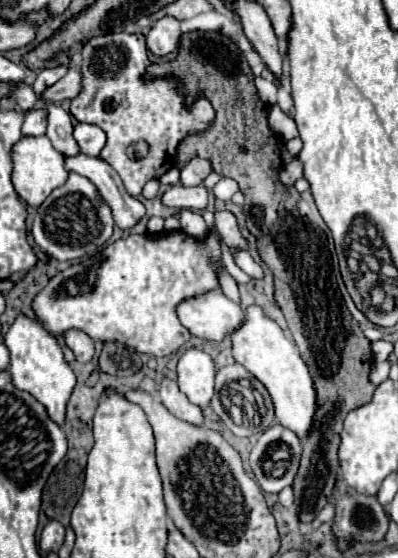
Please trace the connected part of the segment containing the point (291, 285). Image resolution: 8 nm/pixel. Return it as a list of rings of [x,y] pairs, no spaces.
[[[216,32],[182,34],[178,56],[174,60],[160,58],[156,64],[152,60],[144,74],[146,80],[168,76],[180,80],[178,88],[186,96],[186,104],[192,104],[204,92],[216,110],[216,118],[210,128],[206,128],[206,132],[190,134],[182,140],[182,144],[178,144],[176,166],[184,168],[194,156],[202,156],[212,162],[214,172],[240,184],[240,190],[246,198],[246,226],[256,238],[256,250],[260,258],[274,276],[274,298],[314,380],[318,408],[314,414],[314,424],[304,438],[302,462],[294,480],[298,516],[300,522],[308,524],[334,494],[334,484],[340,476],[338,444],[346,414],[368,404],[376,390],[376,386],[368,380],[374,362],[370,342],[362,334],[358,322],[350,316],[340,296],[330,266],[328,248],[322,244],[314,228],[298,214],[292,190],[288,190],[278,180],[282,166],[278,152],[280,140],[268,126],[268,104],[258,98],[254,76],[238,46]]]

